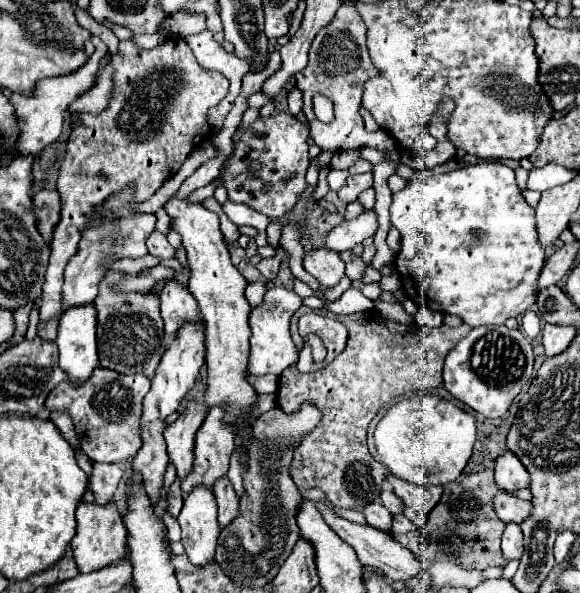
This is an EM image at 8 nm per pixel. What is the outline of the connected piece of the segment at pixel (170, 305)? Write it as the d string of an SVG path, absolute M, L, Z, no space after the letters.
M175 279L165 281L159 299L161 299L161 317L165 321L165 331L169 335L175 335L183 323L201 319L195 297L189 295L187 287Z

